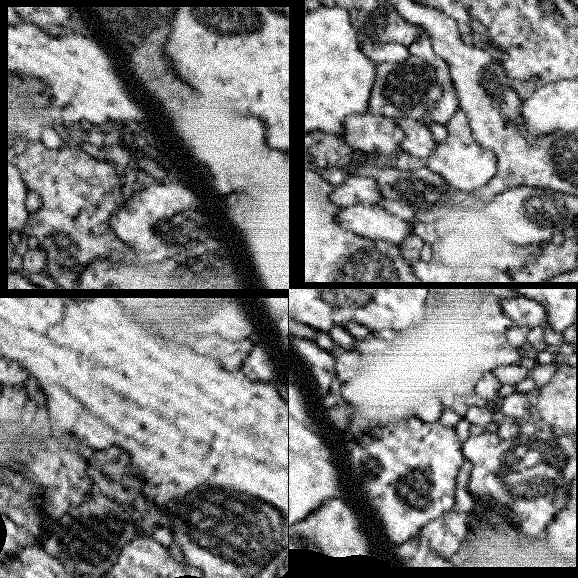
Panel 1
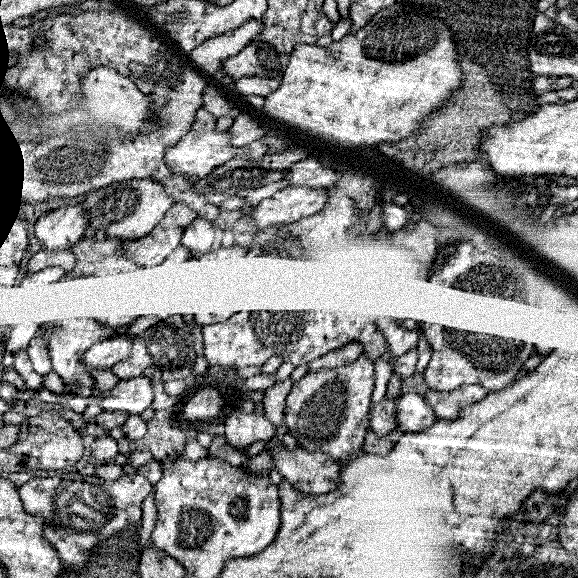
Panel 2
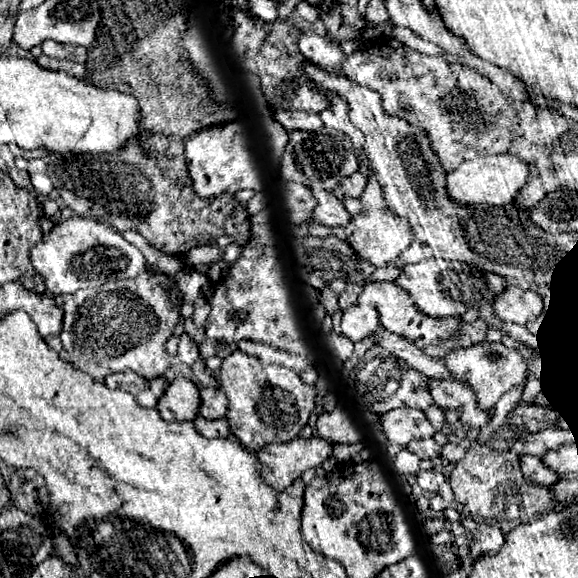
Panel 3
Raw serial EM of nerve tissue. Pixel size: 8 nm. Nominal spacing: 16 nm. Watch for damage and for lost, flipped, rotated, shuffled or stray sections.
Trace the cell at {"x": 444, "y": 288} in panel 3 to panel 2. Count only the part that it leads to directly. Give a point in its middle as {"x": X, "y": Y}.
{"x": 134, "y": 209}

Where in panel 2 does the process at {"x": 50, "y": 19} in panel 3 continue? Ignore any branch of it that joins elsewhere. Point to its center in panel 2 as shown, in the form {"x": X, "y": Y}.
{"x": 552, "y": 52}

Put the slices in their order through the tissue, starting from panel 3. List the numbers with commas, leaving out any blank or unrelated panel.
3, 1, 2

